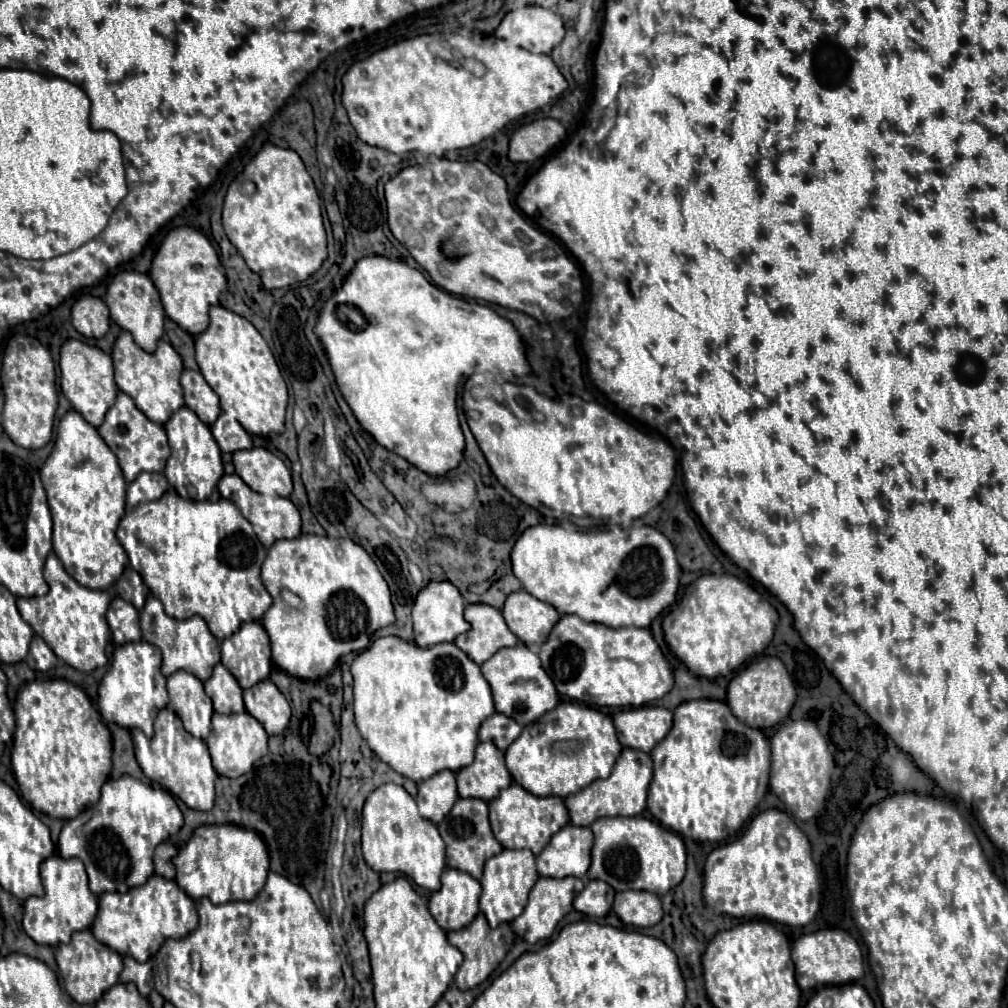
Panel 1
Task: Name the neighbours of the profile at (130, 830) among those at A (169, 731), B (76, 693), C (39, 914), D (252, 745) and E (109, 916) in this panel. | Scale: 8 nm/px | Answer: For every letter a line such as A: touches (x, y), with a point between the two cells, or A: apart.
A: touches (162, 788)
B: touches (91, 807)
C: touches (84, 869)
D: apart
E: touches (129, 889)

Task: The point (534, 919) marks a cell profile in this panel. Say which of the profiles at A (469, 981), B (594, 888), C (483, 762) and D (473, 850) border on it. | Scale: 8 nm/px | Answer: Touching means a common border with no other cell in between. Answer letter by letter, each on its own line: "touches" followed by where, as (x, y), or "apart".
A: touches (513, 930)
B: touches (578, 894)
C: apart
D: apart

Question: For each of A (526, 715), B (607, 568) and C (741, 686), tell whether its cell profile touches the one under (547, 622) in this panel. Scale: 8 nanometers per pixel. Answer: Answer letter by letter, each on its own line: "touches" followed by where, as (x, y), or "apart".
A: touches (527, 645)
B: touches (542, 600)
C: apart

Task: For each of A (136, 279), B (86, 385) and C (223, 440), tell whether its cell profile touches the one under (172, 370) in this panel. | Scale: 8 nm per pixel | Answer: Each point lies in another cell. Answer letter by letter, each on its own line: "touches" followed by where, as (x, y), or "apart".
A: touches (138, 344)
B: touches (113, 372)
C: apart

